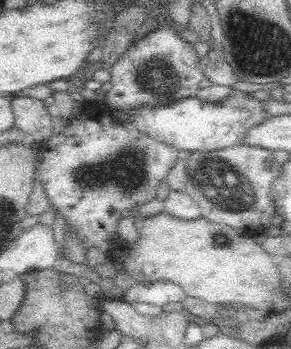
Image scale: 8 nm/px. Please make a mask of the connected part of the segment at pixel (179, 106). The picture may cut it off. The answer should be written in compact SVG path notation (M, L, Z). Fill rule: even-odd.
M233 91L229 93L229 95L225 95L223 99L215 100L215 101L207 101L206 99L199 99L196 95L195 96L187 96L186 98L178 99L177 102L171 103L170 106L157 106L157 107L143 107L143 108L135 108L134 110L131 109L132 114L135 114L132 117L132 122L135 123L135 126L141 130L141 132L145 132L145 134L149 135L151 138L155 140L161 141L163 143L167 143L171 146L177 147L179 150L186 150L189 152L197 151L197 152L205 152L209 153L211 151L220 151L225 149L233 149L233 147L239 147L239 145L245 145L245 141L247 141L247 137L249 137L249 133L251 131L255 131L255 129L259 129L259 125L263 125L263 123L267 123L269 119L273 119L275 115L269 112L269 108L267 108L266 101L263 102L257 99L253 92L243 92L243 91Z

